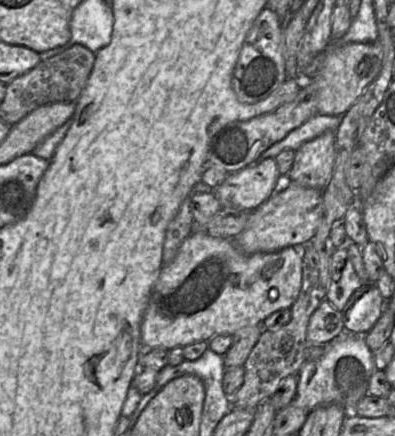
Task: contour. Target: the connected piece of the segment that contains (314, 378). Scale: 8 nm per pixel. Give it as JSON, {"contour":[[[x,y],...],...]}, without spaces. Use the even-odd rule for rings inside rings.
{"contour":[[[342,331],[329,343],[329,349],[320,358],[303,363],[297,373],[297,391],[290,404],[309,412],[319,406],[334,404],[343,407],[346,415],[355,414],[354,407],[368,394],[369,381],[376,370],[373,352],[366,344],[365,336],[353,332]]]}

